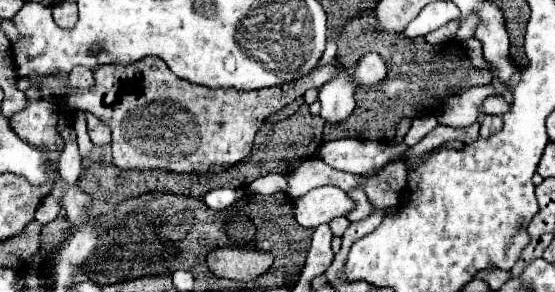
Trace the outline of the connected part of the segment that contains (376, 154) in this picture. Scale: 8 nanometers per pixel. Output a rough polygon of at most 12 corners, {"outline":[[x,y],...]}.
{"outline":[[344,138],[324,142],[318,158],[338,170],[368,174],[406,156],[404,142]]}

